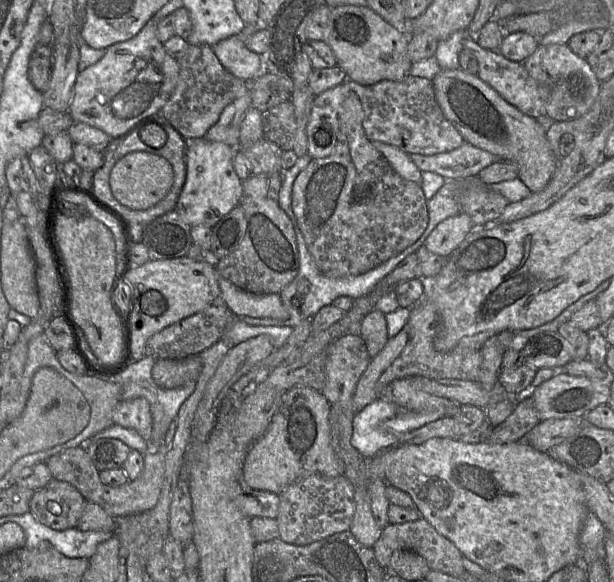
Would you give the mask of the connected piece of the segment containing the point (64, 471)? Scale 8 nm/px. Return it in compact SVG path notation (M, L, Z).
M83 446L65 449L48 458L45 463L53 479L68 482L86 501L96 503L112 517L121 517L142 513L156 505L164 480L165 454L163 449L152 449L150 446L150 450L144 455L144 468L141 474L135 480L128 480L116 487L108 486L101 481L99 471Z

